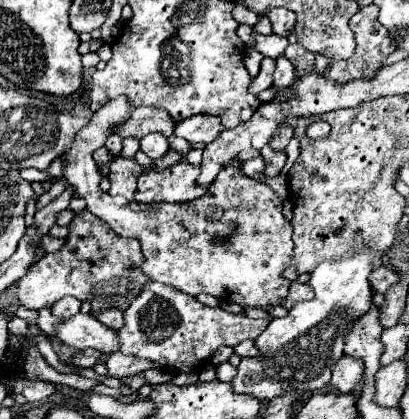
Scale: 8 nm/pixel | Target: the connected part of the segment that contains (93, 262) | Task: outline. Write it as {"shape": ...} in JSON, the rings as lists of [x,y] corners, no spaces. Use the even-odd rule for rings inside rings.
{"shape":[[[91,212],[77,214],[71,224],[71,234],[67,238],[67,246],[53,254],[49,254],[39,260],[39,264],[33,264],[29,272],[19,280],[17,284],[17,300],[19,306],[27,310],[39,310],[45,306],[51,306],[55,298],[61,296],[75,296],[79,300],[91,302],[91,314],[105,308],[127,308],[131,300],[135,298],[135,292],[143,288],[143,284],[149,280],[141,272],[141,246],[135,238],[123,238],[111,230],[111,226],[97,218]]]}

